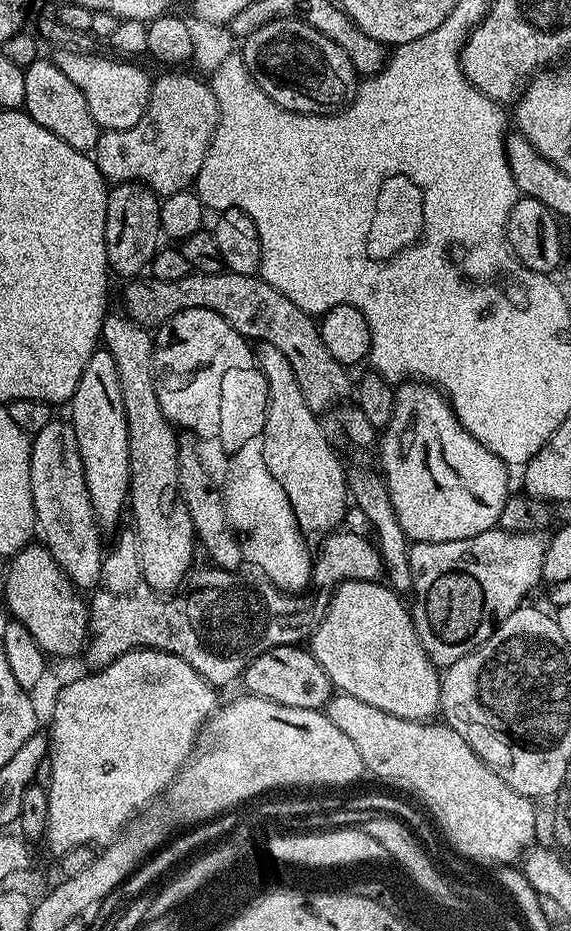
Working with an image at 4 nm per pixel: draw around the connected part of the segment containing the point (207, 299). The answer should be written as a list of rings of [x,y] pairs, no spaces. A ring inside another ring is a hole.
[[[221,270],[193,271],[177,281],[144,279],[136,278],[125,283],[128,285],[124,288],[123,311],[134,323],[156,330],[182,310],[214,310],[214,314],[226,318],[226,322],[230,322],[230,326],[234,326],[234,330],[238,330],[245,340],[263,342],[267,347],[286,353],[288,364],[294,370],[294,378],[300,384],[302,398],[308,400],[312,412],[327,413],[353,395],[353,381],[348,381],[349,369],[338,363],[330,350],[326,350],[319,323],[309,313],[294,306],[286,294],[274,290],[274,286],[267,284],[259,275],[247,276]]]

